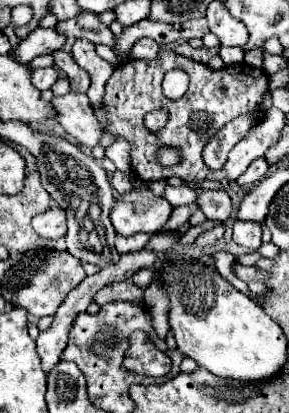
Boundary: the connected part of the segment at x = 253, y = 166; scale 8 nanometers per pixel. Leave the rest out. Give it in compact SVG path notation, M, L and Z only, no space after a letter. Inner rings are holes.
M257 158L257 160L253 160L253 162L249 164L249 168L237 178L237 184L239 184L241 188L251 186L251 184L263 180L263 178L267 176L267 170L269 170L269 164L265 162L265 158Z

